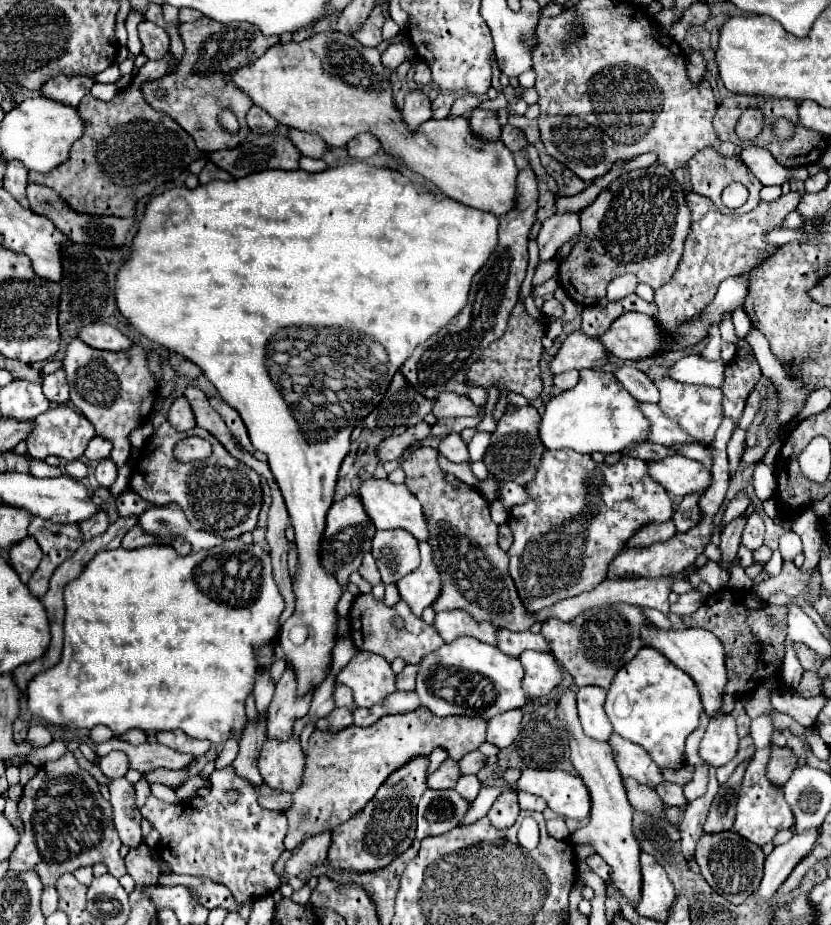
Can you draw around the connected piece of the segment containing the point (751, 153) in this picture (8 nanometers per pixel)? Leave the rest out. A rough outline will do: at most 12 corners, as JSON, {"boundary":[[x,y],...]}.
{"boundary":[[749,146],[741,160],[763,186],[807,180],[807,168],[785,168]]}

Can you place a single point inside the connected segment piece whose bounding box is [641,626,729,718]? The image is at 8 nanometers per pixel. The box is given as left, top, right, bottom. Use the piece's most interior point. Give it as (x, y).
(698, 652)

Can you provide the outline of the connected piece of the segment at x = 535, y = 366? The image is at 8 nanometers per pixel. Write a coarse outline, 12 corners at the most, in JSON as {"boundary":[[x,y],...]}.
{"boundary":[[551,298],[539,320],[523,302],[503,338],[473,362],[467,382],[535,400],[547,318],[563,316]]}

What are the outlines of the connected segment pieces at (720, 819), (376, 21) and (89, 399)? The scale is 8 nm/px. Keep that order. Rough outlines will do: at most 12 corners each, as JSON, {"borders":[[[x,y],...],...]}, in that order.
{"borders":[[[751,760],[741,762],[713,798],[705,832],[733,828],[739,786]],[[369,18],[355,40],[371,48],[379,46],[385,18]],[[75,338],[63,370],[71,404],[123,466],[157,382],[145,350]]]}

